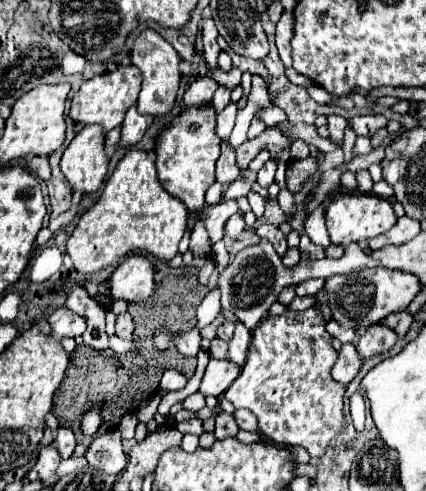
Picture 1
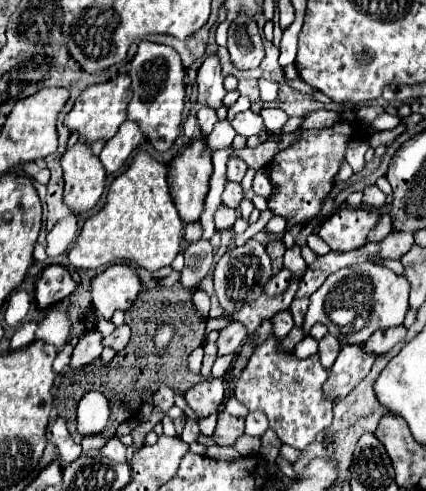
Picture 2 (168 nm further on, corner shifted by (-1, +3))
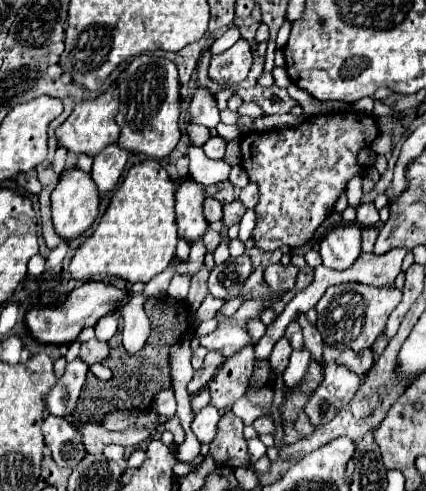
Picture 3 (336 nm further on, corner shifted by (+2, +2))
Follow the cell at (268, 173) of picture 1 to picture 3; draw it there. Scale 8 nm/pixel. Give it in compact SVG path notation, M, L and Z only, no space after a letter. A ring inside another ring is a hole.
M248 184L246 188L242 188L240 198L238 198L246 208L254 208L258 204L258 188L256 184Z

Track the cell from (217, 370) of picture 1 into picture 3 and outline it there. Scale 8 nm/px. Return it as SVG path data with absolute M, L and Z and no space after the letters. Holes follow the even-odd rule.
M206 406L200 414L194 416L194 422L192 422L192 432L196 434L198 442L200 444L210 444L216 436L216 424L220 420L220 414L216 408L210 408Z

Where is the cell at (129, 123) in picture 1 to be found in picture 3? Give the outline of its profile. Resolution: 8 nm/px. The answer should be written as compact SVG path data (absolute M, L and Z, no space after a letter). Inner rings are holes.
M112 144L112 146L104 148L104 152L94 156L90 176L96 182L100 194L106 194L116 188L116 184L124 172L124 166L128 162L128 156L130 154L126 150L120 150L118 144Z

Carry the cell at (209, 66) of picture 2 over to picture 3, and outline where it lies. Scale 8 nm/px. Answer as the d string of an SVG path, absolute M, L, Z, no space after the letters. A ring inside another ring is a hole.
M198 88L194 98L190 100L190 122L202 124L210 130L214 130L220 122L220 110L216 106L216 100L204 88Z

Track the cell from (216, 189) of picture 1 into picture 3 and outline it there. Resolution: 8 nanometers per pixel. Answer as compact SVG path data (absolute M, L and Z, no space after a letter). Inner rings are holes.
M198 240L196 244L192 244L192 250L190 250L190 256L186 262L182 262L182 266L176 266L176 274L186 274L186 276L194 276L196 272L200 272L200 268L204 266L204 244L202 240Z

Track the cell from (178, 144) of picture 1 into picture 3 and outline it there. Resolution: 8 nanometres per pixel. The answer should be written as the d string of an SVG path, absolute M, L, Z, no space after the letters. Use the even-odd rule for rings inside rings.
M184 180L176 190L176 220L178 220L178 236L196 242L208 228L204 214L200 212L200 204L204 202L204 188L196 188L192 180Z

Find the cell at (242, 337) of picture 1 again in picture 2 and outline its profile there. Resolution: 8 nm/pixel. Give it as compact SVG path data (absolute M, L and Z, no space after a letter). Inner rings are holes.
M233 353L233 355L223 355L223 357L219 357L217 361L215 361L215 365L213 365L213 371L211 371L211 375L213 377L223 377L227 371L229 371L229 367L231 367L231 363L235 361L235 355L237 353Z

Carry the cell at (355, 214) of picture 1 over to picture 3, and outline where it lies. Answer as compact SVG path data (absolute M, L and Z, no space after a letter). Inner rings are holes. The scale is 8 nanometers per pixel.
M342 224L326 234L320 242L322 264L332 270L350 268L360 256L360 226L358 224Z

